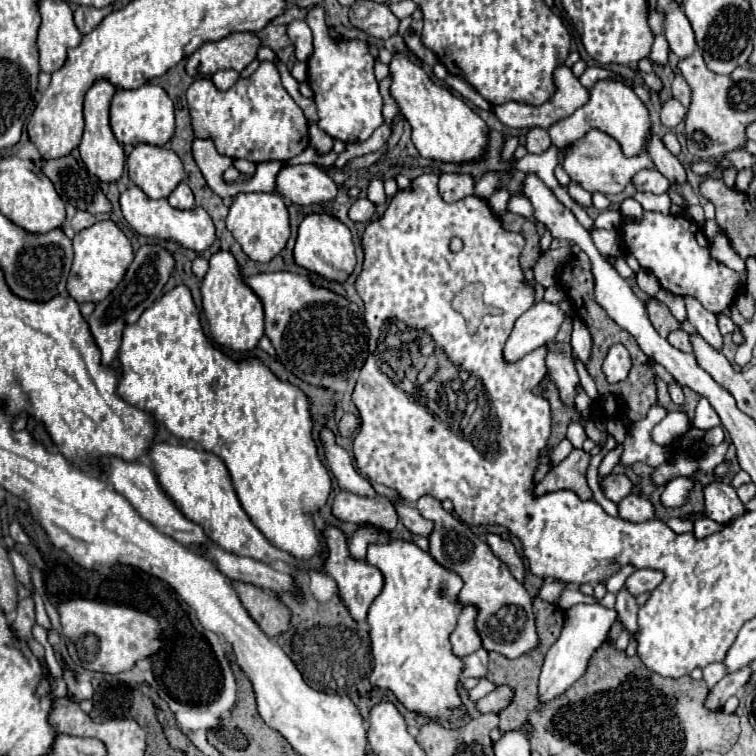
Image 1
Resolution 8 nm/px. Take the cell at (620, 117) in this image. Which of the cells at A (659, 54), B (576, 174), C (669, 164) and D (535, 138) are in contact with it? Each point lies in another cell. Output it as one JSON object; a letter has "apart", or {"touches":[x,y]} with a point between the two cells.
{"A":"apart","B":{"touches":[608,135]},"C":{"touches":[647,141]},"D":{"touches":[549,136]}}

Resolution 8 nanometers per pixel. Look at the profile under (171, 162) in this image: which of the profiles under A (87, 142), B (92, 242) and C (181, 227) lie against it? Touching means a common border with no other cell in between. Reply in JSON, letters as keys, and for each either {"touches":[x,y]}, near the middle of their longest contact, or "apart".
{"A":{"touches":[125,161]},"B":"apart","C":{"touches":[146,193]}}

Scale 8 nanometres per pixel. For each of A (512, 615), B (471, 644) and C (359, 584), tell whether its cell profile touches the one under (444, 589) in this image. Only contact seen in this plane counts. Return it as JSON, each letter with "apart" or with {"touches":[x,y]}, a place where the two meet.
{"A":{"touches":[450,571]},"B":{"touches":[451,633]},"C":{"touches":[382,584]}}

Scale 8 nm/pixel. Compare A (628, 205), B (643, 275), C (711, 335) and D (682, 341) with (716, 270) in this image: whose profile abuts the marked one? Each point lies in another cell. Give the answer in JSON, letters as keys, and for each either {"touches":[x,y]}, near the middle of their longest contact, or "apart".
{"A":{"touches":[635,220]},"B":{"touches":[654,275]},"C":{"touches":[701,304]},"D":"apart"}

